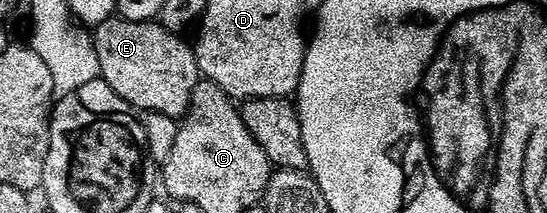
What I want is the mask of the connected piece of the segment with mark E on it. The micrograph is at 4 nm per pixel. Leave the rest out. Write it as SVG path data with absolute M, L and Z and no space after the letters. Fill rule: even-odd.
M119 17L95 24L91 37L94 53L98 53L99 78L104 79L106 85L110 85L110 89L122 97L122 101L140 113L153 111L175 120L186 114L190 105L190 93L194 93L194 85L202 78L196 64L196 52L187 38L170 33L158 21L126 21Z

